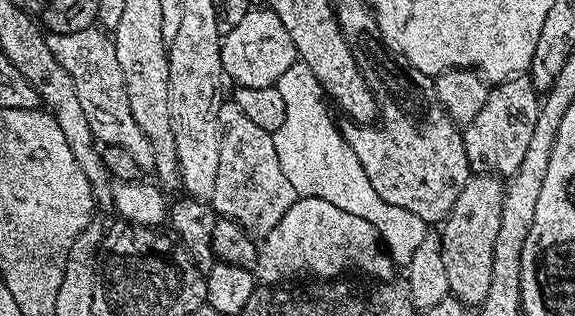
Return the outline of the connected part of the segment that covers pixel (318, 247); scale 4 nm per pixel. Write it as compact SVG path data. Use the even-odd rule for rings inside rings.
M300 197L259 242L255 272L264 283L284 283L295 273L332 279L343 274L340 273L343 269L361 269L364 273L373 273L373 278L388 279L393 276L394 262L382 248L382 242L374 241L376 233L366 219L342 211L342 207L326 203L326 199Z

